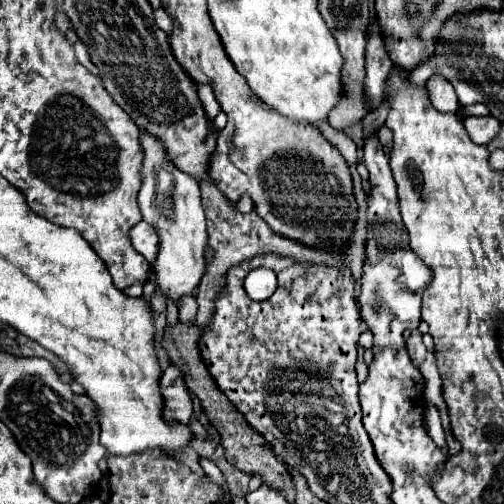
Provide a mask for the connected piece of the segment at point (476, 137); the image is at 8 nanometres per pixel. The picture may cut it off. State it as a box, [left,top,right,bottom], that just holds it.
[464,116,500,144]

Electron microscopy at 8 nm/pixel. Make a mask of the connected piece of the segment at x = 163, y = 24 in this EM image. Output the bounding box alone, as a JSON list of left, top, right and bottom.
[154,8,172,34]

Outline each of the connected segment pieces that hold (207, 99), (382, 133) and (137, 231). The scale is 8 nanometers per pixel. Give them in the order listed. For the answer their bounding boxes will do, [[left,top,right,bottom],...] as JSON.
[[198,86,220,118],[376,126,392,154],[132,222,160,264]]

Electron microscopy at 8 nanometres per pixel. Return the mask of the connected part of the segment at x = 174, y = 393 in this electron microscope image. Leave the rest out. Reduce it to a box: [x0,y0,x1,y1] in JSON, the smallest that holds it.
[160,366,192,424]

